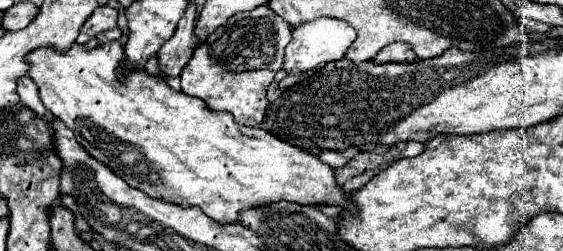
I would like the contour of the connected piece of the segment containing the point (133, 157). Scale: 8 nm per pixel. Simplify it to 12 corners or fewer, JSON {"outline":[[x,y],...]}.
{"outline":[[120,41],[28,75],[96,161],[220,225],[356,211],[320,157],[164,79]]}

